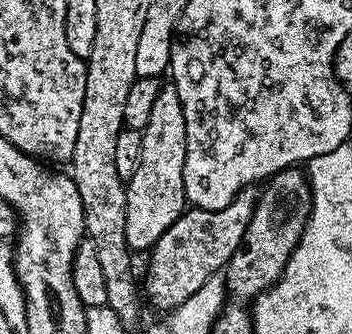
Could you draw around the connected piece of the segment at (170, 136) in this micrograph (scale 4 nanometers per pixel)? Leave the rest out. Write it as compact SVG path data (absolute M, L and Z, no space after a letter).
M171 83L162 84L158 98L151 107L151 116L147 119L147 127L141 130L143 139L143 155L139 167L135 167L135 175L125 187L127 195L127 243L130 250L152 250L153 245L179 219L179 215L187 208L185 188L183 187L183 163L185 162L185 120L183 119L183 103L179 103L179 91Z

